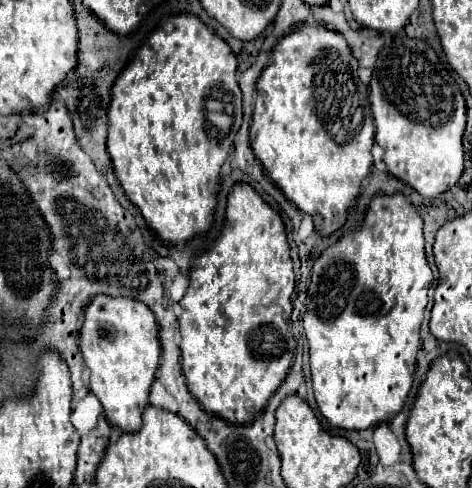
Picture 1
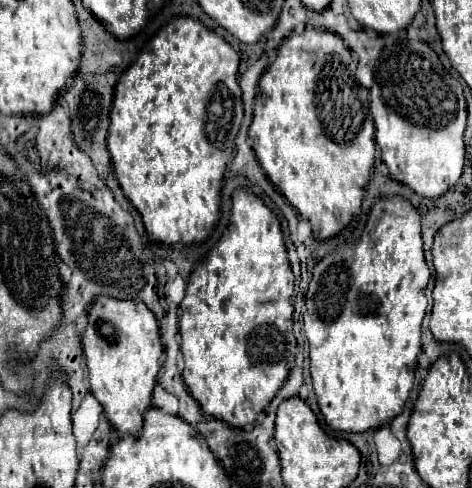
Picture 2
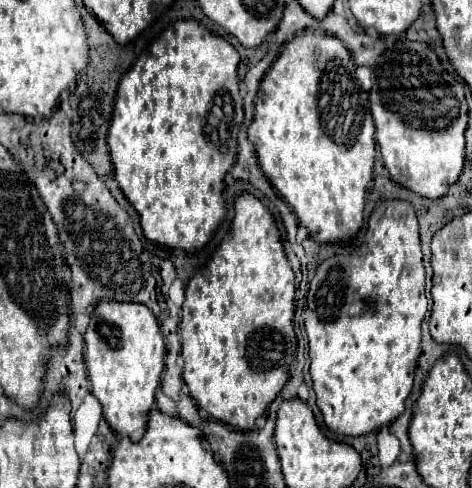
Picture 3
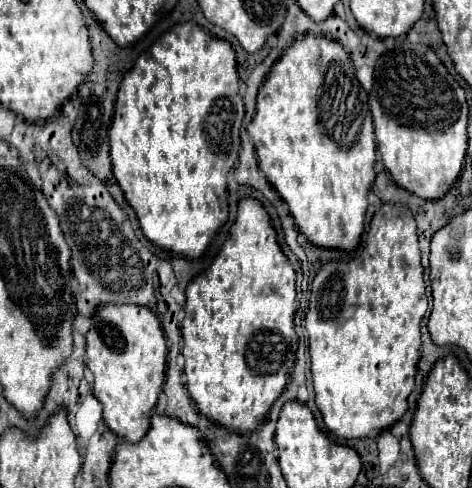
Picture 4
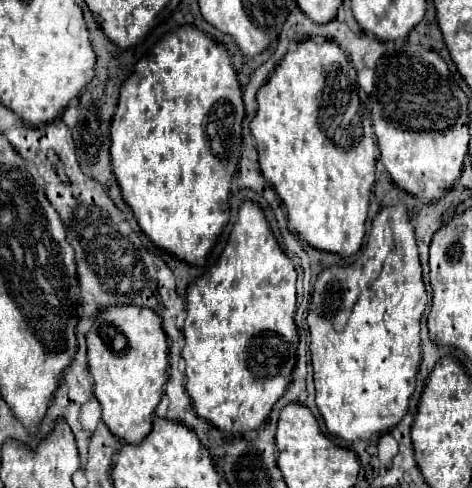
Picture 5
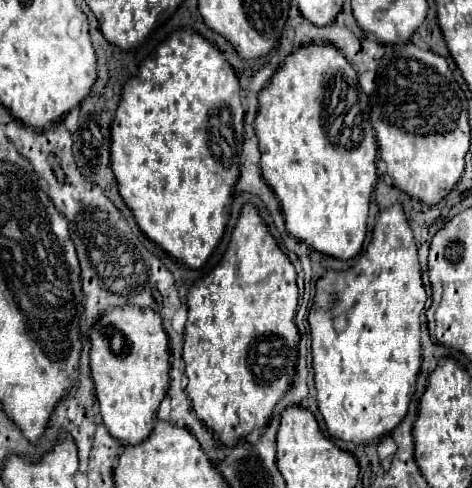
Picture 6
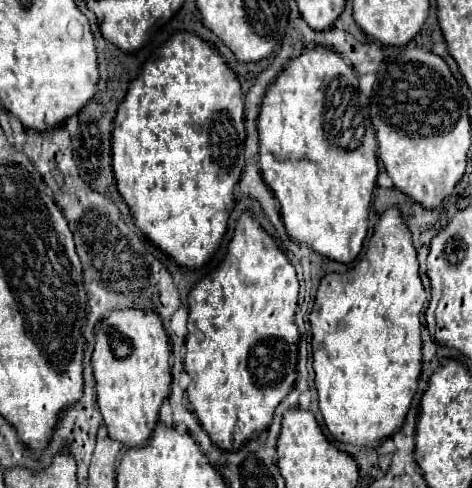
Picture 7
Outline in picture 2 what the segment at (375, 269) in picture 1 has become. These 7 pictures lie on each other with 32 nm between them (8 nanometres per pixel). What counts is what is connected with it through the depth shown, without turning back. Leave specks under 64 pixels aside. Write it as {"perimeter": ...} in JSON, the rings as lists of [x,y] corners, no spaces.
{"perimeter":[[[380,198],[376,200],[374,208],[368,214],[366,230],[360,240],[348,242],[348,246],[342,246],[340,250],[328,254],[324,260],[320,260],[314,268],[314,278],[308,286],[306,294],[306,312],[304,312],[304,332],[308,336],[310,344],[310,372],[312,372],[312,382],[314,382],[314,392],[318,398],[318,408],[324,414],[326,424],[336,430],[336,432],[366,432],[366,430],[376,430],[392,422],[402,410],[404,402],[410,394],[412,382],[414,382],[414,370],[416,370],[416,356],[420,354],[420,326],[426,314],[426,286],[430,280],[428,266],[424,262],[424,252],[422,252],[422,236],[420,236],[420,216],[416,208],[404,200],[404,198]]]}

